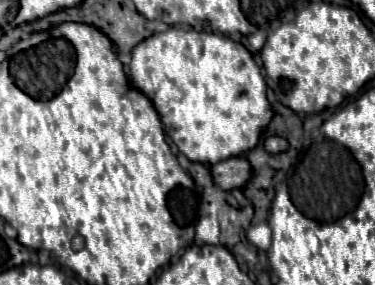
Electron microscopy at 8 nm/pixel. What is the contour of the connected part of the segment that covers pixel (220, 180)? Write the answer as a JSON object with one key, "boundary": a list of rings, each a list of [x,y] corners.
{"boundary":[[[232,157],[232,159],[224,159],[216,165],[210,167],[214,183],[222,189],[236,189],[236,187],[244,187],[252,175],[252,167],[248,163],[246,157]]]}

